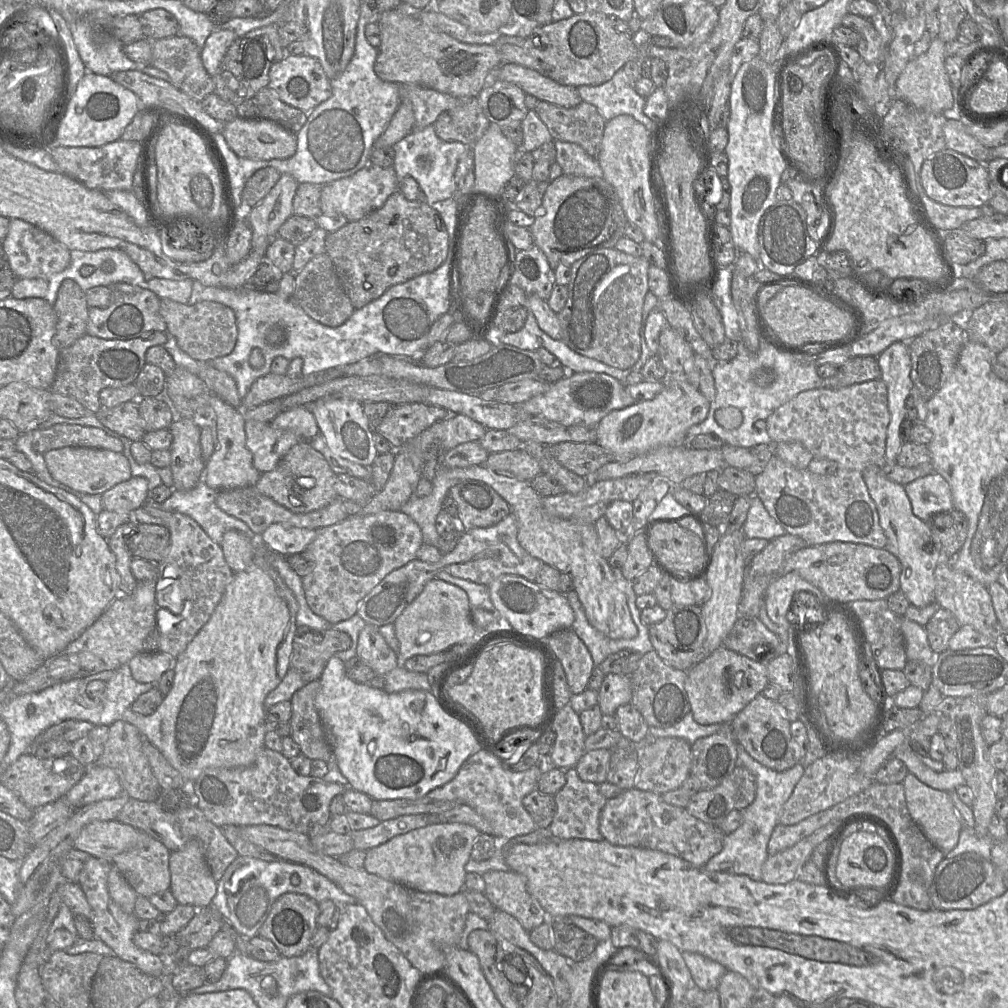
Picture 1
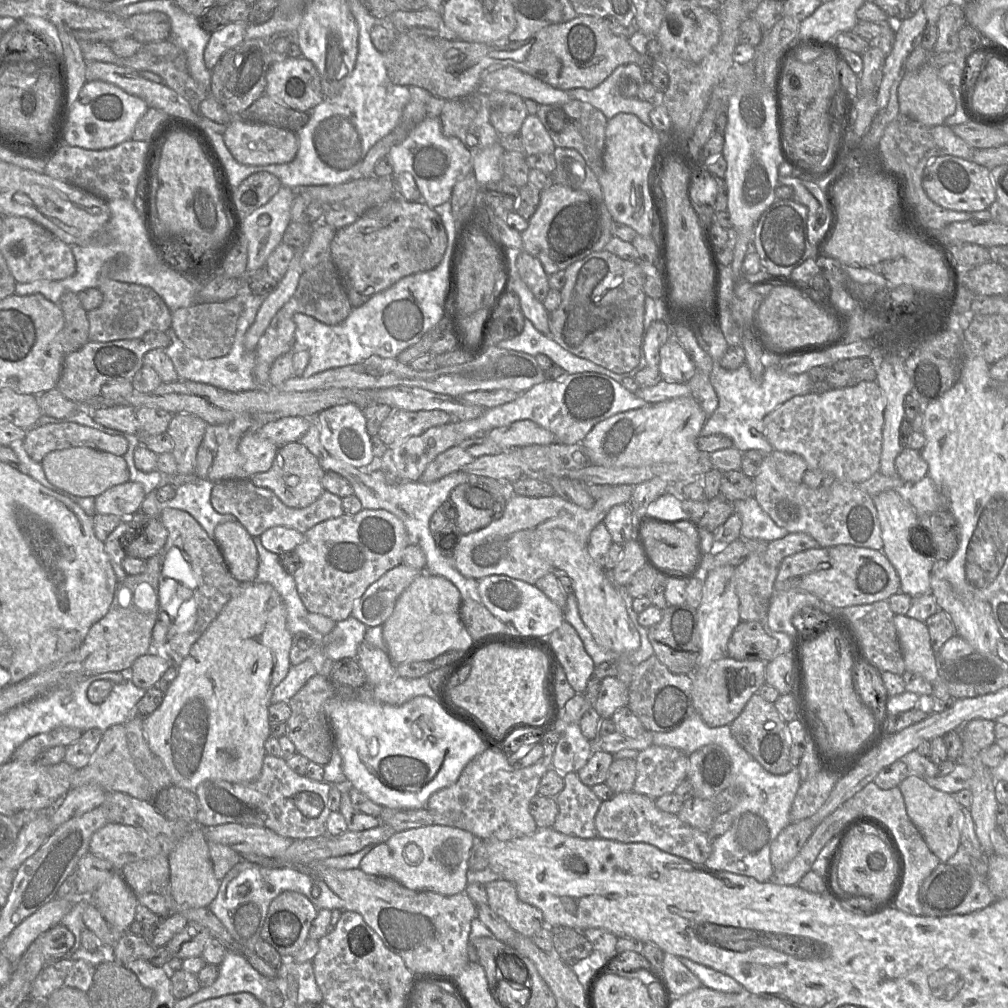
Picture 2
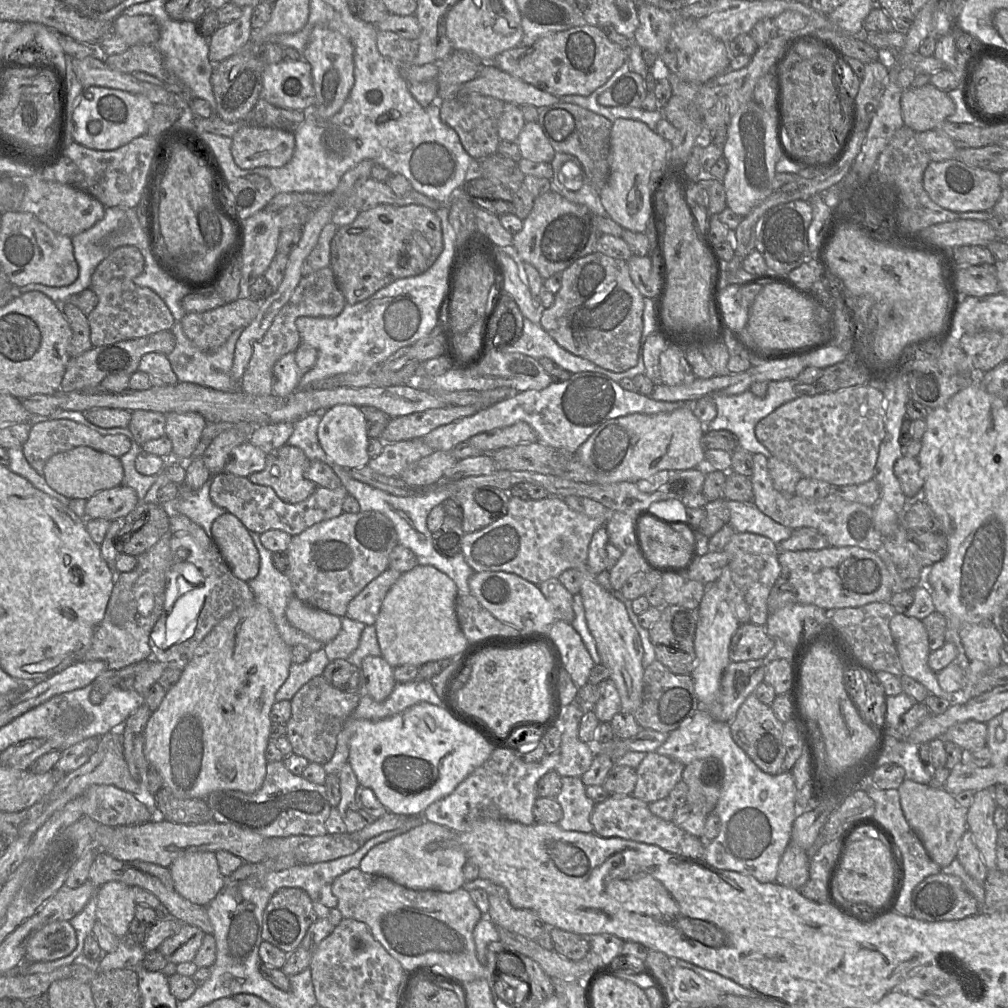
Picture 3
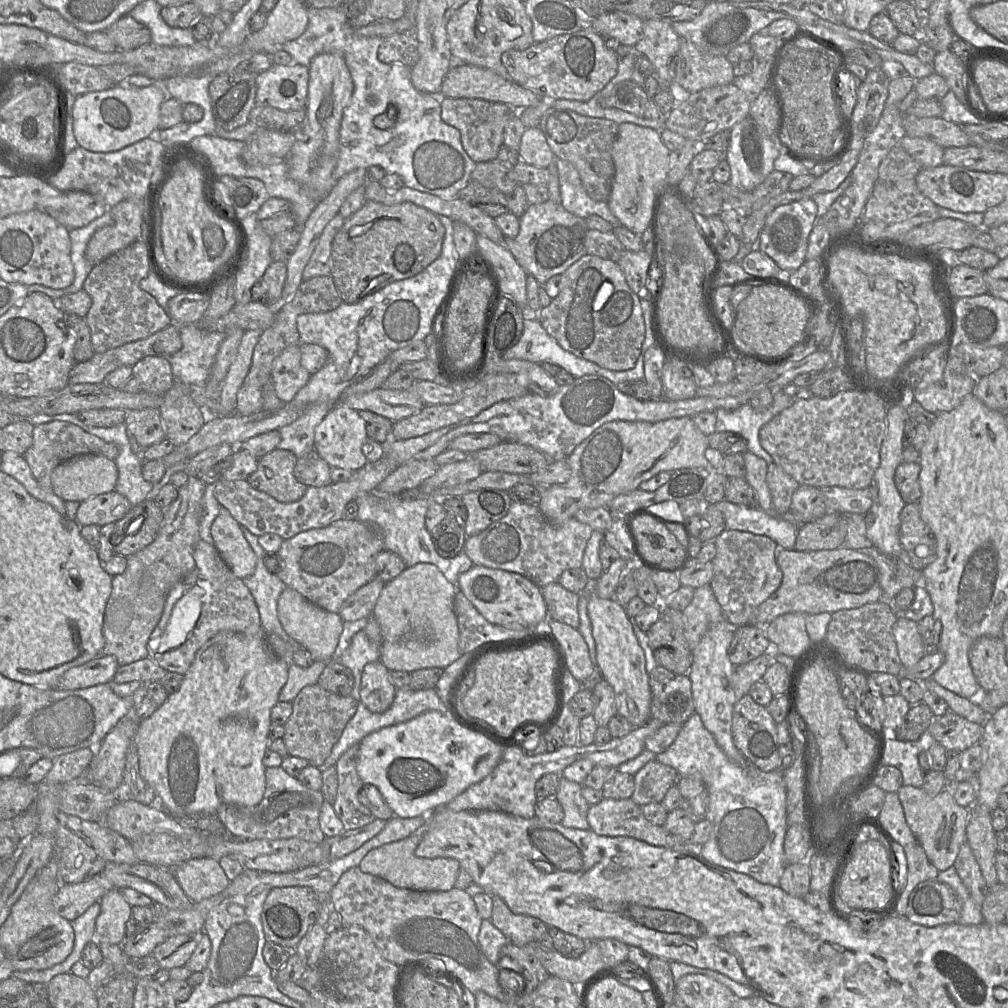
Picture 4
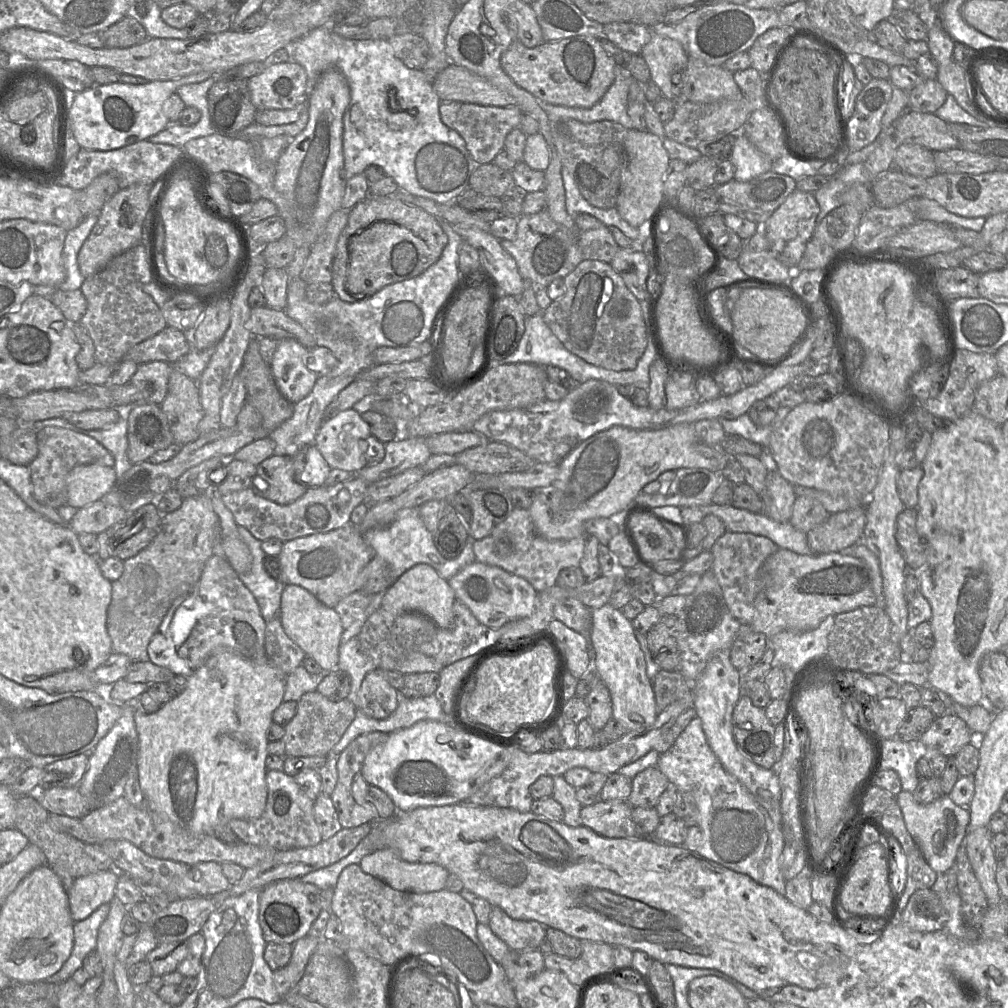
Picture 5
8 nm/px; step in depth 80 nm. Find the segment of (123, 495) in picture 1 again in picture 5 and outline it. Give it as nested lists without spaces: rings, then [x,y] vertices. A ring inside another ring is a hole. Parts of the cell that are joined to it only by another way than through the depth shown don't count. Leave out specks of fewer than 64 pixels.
[[[100,499],[77,509],[68,522],[75,534],[98,534],[126,518],[126,508],[104,503]]]

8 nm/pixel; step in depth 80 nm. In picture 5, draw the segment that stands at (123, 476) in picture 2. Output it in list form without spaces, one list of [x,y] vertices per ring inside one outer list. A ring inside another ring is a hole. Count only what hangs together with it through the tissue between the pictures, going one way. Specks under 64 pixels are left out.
[[[88,464],[73,468],[66,478],[67,505],[79,509],[102,498],[114,485],[113,467]]]

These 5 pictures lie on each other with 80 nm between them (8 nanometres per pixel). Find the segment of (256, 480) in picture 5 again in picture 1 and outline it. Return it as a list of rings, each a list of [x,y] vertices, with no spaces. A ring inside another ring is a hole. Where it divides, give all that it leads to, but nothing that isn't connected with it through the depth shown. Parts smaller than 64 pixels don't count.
[[[301,440],[283,456],[272,471],[261,474],[255,488],[294,513],[308,513],[338,498],[334,490],[336,475],[324,456],[308,440]]]

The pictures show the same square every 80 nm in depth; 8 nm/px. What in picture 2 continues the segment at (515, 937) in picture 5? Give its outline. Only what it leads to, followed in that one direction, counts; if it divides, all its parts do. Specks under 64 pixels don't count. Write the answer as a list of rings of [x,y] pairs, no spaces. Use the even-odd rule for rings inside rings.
[[[499,879],[485,884],[485,887],[490,908],[516,932],[532,938],[547,926],[538,908],[518,898],[512,882]]]

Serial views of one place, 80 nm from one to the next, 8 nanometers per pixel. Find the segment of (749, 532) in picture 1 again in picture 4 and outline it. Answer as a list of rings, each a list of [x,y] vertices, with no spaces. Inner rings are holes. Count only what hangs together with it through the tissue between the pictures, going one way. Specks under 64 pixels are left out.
[[[726,499],[714,504],[726,521],[726,528],[764,535],[774,540],[779,548],[794,549],[800,525],[779,515],[770,515],[761,508],[750,508]]]

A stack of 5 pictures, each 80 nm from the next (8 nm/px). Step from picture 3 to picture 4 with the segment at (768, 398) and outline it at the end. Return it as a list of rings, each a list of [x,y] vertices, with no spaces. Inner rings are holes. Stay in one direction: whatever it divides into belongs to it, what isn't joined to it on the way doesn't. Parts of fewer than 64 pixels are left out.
[[[779,389],[773,394],[773,403],[766,410],[756,410],[749,403],[734,411],[718,409],[716,431],[740,434],[747,442],[747,450],[764,459],[767,464],[774,462],[773,457],[761,446],[760,429],[782,410],[790,407],[794,399]]]

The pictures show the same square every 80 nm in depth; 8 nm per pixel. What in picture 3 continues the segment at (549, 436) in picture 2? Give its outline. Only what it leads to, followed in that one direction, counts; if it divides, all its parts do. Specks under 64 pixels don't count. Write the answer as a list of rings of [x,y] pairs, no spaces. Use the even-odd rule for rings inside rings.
[[[517,422],[511,426],[493,429],[472,436],[469,443],[483,453],[491,453],[505,447],[522,443],[538,442],[537,434],[526,422]]]

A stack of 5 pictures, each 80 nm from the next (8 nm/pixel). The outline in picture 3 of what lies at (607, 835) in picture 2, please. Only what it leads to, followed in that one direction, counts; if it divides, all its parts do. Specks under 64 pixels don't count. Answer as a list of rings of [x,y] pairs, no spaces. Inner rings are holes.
[[[633,795],[609,796],[597,803],[590,815],[594,833],[604,838],[618,837],[626,840],[657,845],[663,850],[692,858],[704,858],[706,845],[700,837],[693,836],[672,821],[655,816],[648,804]]]

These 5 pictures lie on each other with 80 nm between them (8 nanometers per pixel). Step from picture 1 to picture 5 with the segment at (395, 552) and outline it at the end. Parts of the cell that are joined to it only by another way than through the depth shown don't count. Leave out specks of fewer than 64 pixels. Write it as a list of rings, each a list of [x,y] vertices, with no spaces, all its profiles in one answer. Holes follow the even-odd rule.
[[[349,523],[326,533],[317,533],[283,542],[277,558],[280,563],[278,580],[285,585],[303,587],[321,603],[333,608],[345,596],[362,589],[364,568],[374,556],[356,525]]]

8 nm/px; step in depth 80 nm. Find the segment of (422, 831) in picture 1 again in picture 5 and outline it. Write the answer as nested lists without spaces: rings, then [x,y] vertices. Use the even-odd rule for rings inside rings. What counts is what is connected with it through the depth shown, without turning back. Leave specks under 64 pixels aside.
[[[392,849],[374,851],[366,855],[359,863],[363,872],[381,880],[398,891],[429,893],[445,889],[450,873],[434,863],[410,863],[401,859]]]

